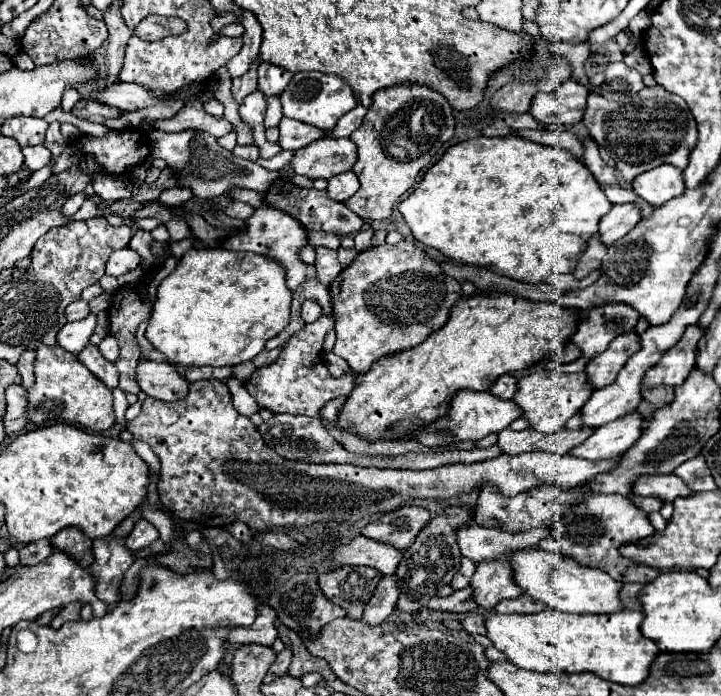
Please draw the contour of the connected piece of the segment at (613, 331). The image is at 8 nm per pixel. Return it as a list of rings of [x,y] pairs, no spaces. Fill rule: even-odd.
[[[606,306],[602,310],[590,312],[590,318],[578,326],[576,334],[572,334],[572,344],[586,358],[598,356],[610,340],[614,340],[622,332],[634,330],[638,322],[638,314],[630,310],[630,306]]]

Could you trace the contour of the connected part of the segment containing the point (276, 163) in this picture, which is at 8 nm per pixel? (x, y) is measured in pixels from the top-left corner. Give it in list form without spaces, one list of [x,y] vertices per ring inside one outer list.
[[[282,150],[282,152],[278,152],[274,158],[258,158],[256,163],[266,168],[266,170],[282,170],[286,164],[292,162],[292,158],[294,158],[294,152]]]

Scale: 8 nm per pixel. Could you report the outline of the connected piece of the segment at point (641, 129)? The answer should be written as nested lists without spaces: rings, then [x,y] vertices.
[[[662,86],[644,88],[622,102],[606,100],[600,94],[590,94],[584,124],[592,138],[610,152],[610,158],[616,162],[616,170],[626,182],[632,182],[638,174],[660,164],[670,164],[684,170],[698,138],[696,122],[686,102],[680,96],[666,92]]]

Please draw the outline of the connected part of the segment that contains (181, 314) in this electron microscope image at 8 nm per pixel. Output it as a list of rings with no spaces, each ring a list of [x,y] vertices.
[[[222,246],[190,248],[174,272],[158,286],[146,338],[172,364],[184,366],[236,366],[264,350],[266,340],[280,334],[290,320],[292,290],[286,286],[286,268],[272,258],[254,252],[234,252]]]

